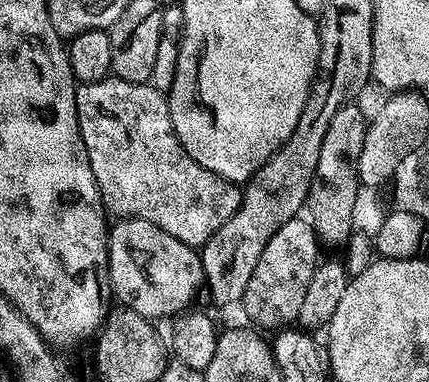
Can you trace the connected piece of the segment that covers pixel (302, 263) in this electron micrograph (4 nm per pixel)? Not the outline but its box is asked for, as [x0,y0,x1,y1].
[239,216,319,332]

